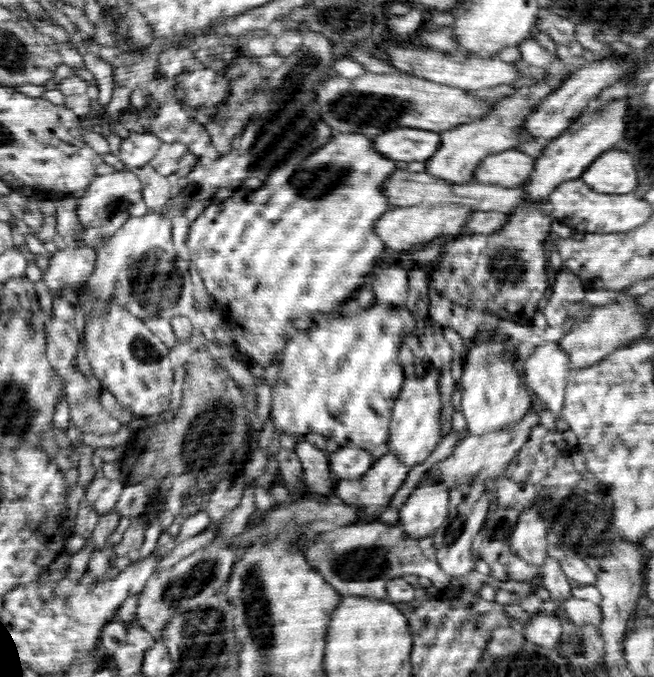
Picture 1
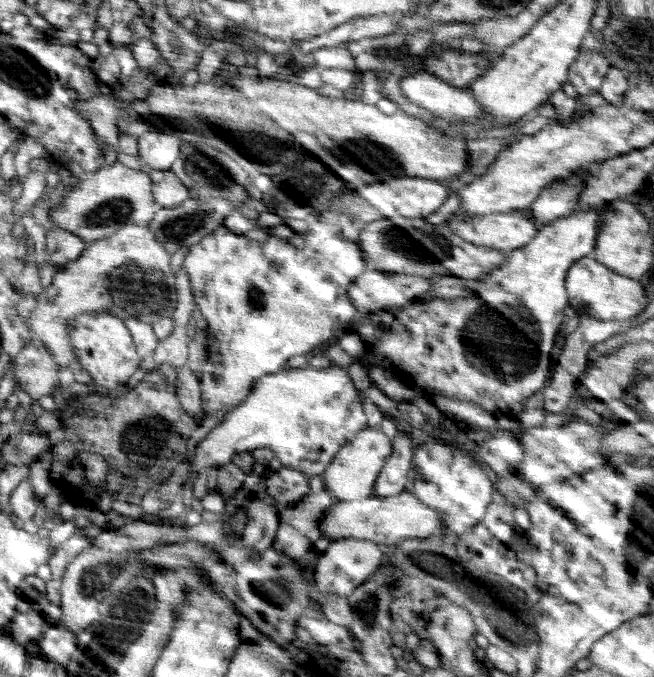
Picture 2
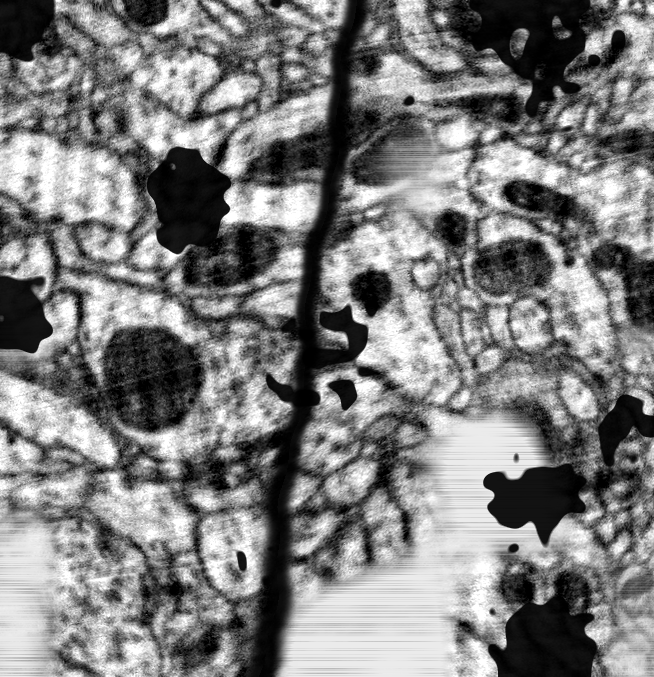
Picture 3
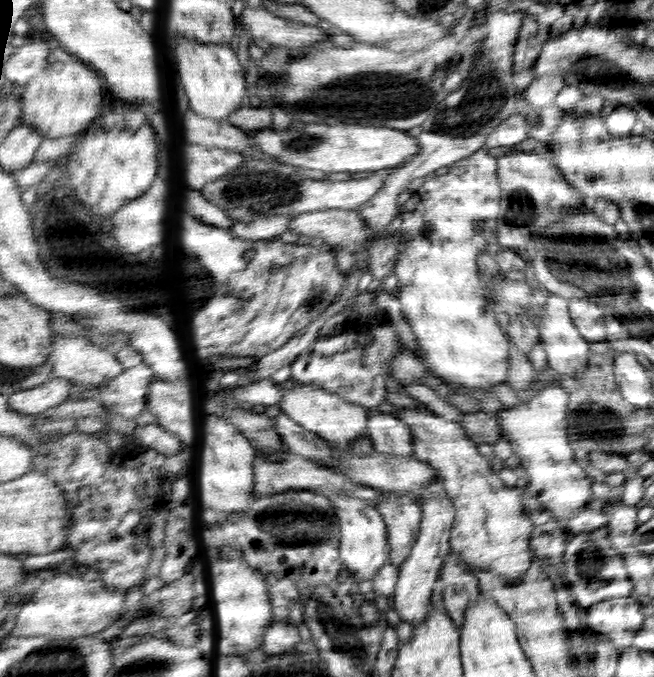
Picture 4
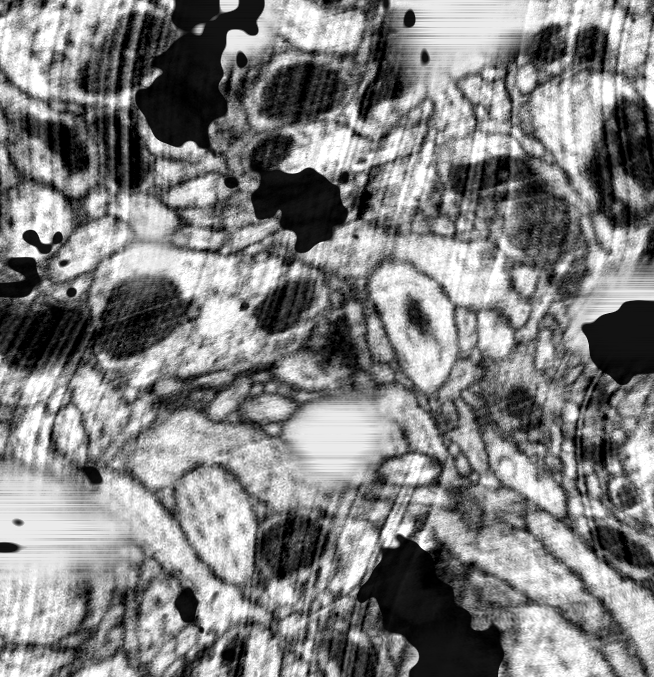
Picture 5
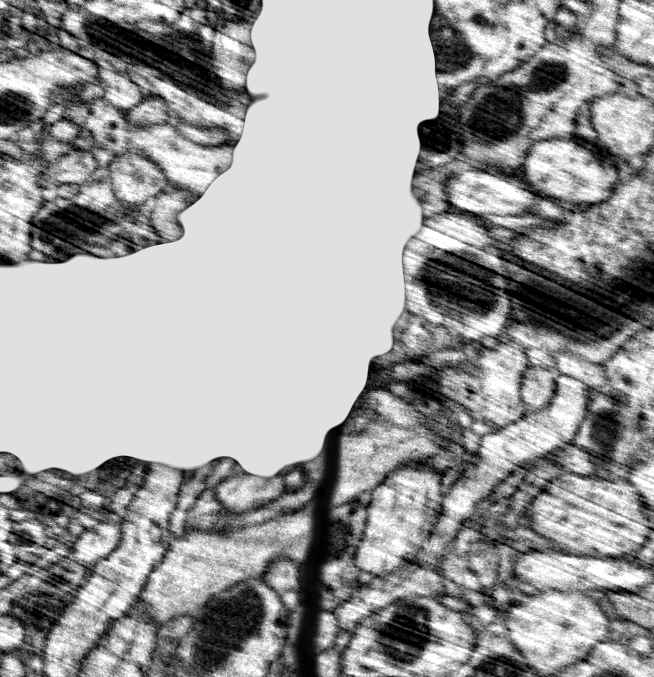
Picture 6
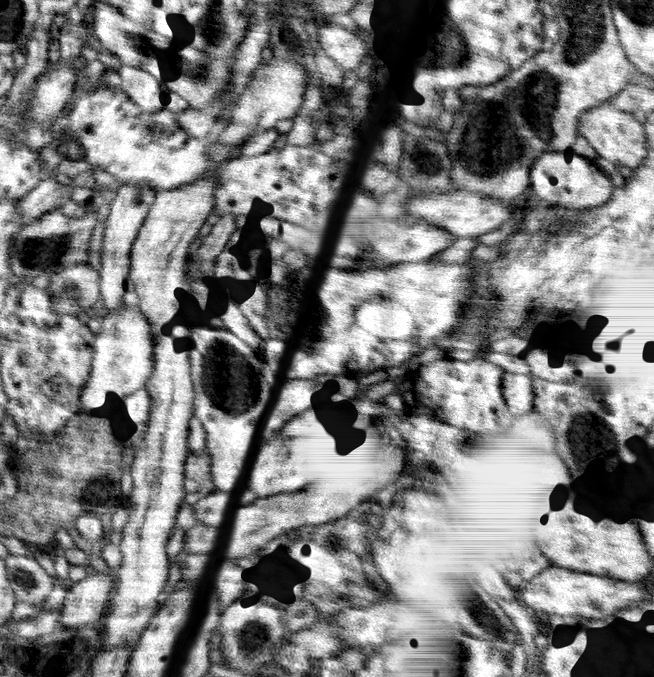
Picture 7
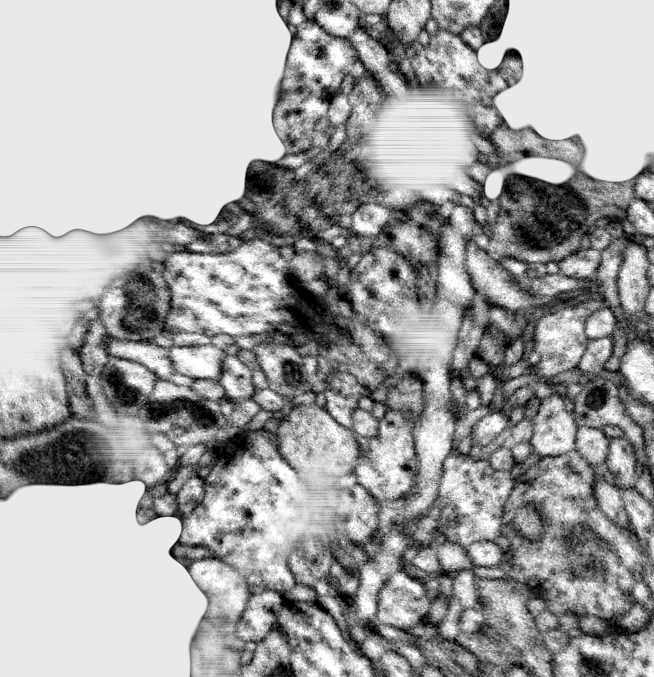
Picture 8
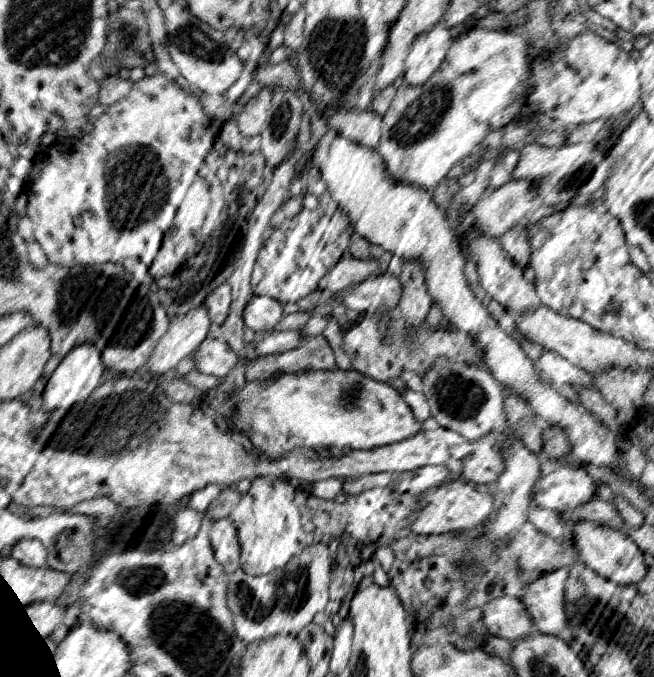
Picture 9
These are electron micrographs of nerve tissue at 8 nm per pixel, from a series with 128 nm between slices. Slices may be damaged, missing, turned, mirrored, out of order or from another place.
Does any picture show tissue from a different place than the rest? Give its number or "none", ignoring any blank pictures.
8

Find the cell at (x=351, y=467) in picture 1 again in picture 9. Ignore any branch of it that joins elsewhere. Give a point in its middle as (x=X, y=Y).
(x=482, y=467)

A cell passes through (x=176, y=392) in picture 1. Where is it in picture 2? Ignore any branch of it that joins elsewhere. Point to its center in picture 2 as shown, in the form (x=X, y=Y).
(x=173, y=351)

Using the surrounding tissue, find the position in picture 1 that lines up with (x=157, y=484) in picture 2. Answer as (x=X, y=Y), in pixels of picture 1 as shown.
(x=218, y=492)

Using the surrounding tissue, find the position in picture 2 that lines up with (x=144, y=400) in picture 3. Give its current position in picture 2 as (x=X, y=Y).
(x=509, y=362)

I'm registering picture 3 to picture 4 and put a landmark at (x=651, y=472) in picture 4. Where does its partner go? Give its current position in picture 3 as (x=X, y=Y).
(x=614, y=507)

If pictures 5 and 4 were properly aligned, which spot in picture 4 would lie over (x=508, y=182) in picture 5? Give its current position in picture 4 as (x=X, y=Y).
(x=572, y=228)

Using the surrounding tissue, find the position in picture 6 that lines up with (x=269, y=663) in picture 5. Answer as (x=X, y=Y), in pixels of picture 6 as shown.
(x=372, y=640)

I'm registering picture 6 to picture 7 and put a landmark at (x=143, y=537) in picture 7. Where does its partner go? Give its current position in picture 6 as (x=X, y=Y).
(x=143, y=515)

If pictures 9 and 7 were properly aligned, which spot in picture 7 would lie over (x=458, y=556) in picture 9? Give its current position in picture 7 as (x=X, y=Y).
(x=284, y=525)

